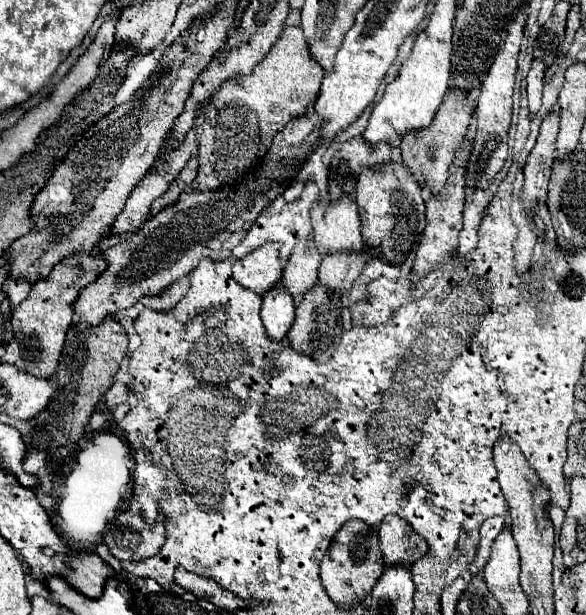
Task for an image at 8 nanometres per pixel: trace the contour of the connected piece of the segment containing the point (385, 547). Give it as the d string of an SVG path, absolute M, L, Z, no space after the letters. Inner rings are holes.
M386 516L380 524L378 536L386 566L410 566L428 552L428 544L398 516Z

